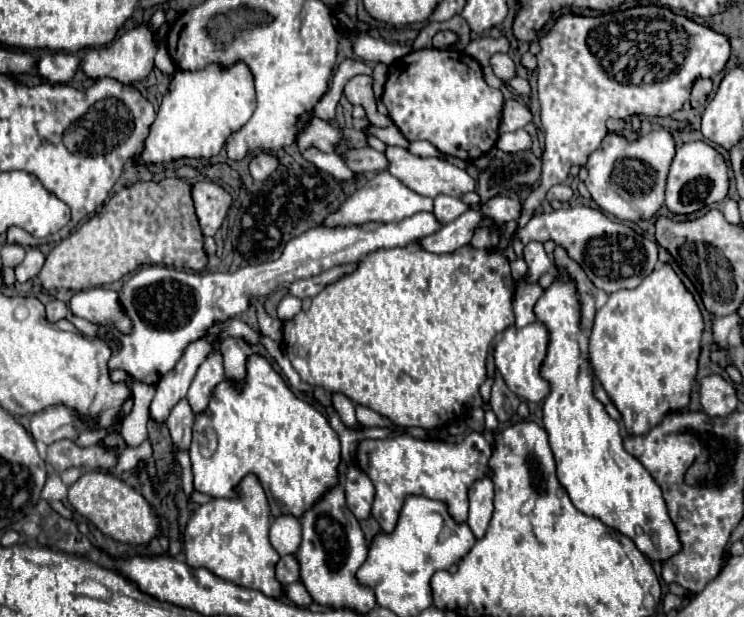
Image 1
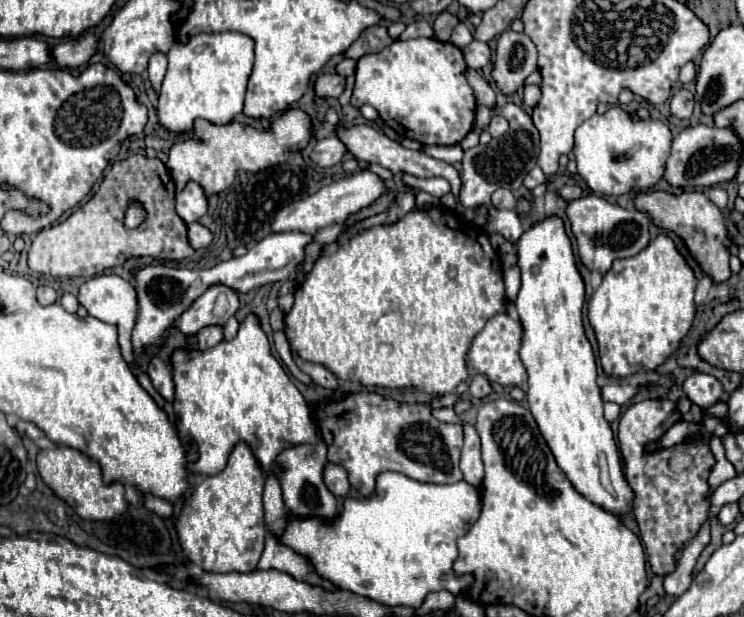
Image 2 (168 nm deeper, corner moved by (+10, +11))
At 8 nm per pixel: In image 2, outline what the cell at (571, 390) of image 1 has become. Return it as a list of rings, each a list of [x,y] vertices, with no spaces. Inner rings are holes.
[[[542,219],[520,237],[516,249],[522,287],[514,307],[524,327],[520,359],[528,371],[526,397],[530,411],[572,487],[608,513],[630,515],[636,495],[622,471],[614,433],[602,413],[600,387],[596,385],[596,361],[582,327],[584,283],[576,269],[562,219]],[[600,455],[606,459],[614,493],[606,491],[600,483]]]

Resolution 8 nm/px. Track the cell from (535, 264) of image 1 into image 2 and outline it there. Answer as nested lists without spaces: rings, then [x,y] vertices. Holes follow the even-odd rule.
[[[490,207],[490,219],[488,219],[486,231],[500,233],[500,235],[504,235],[504,239],[508,239],[516,245],[524,233],[524,227],[514,211],[498,211],[498,209]]]

